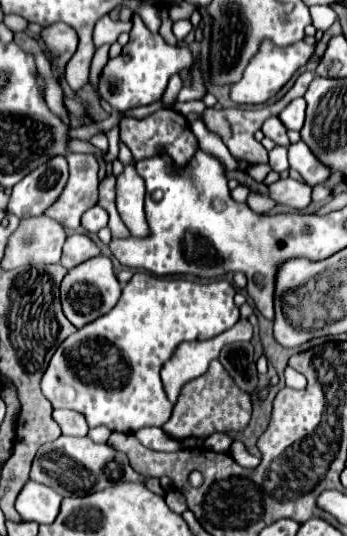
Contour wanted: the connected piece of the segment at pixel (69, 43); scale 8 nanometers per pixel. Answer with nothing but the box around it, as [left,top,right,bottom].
[43,24,77,76]

